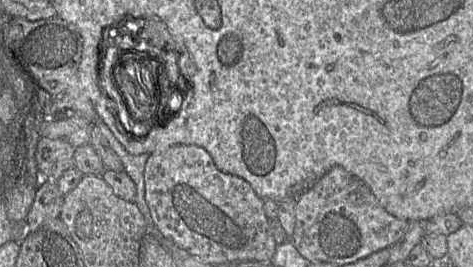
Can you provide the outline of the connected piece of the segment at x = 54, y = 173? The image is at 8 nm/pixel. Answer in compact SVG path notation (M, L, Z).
M40 137L35 160L40 173L48 181L57 181L63 172L74 167L75 148L66 140Z

